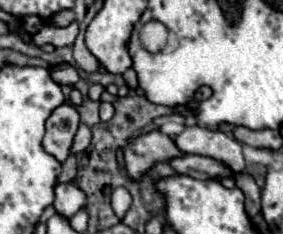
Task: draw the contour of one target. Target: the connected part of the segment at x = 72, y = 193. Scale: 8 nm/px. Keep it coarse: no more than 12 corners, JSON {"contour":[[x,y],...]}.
{"contour":[[73,182],[55,186],[55,210],[71,218],[87,194]]}

